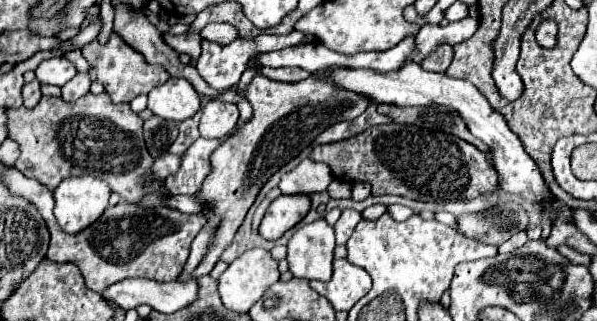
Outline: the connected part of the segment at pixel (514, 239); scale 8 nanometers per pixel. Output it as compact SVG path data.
M518 231L516 235L512 235L506 243L502 243L500 247L498 247L498 251L502 251L502 253L510 253L510 251L516 251L518 247L522 247L524 243L526 243L526 233L524 231Z

